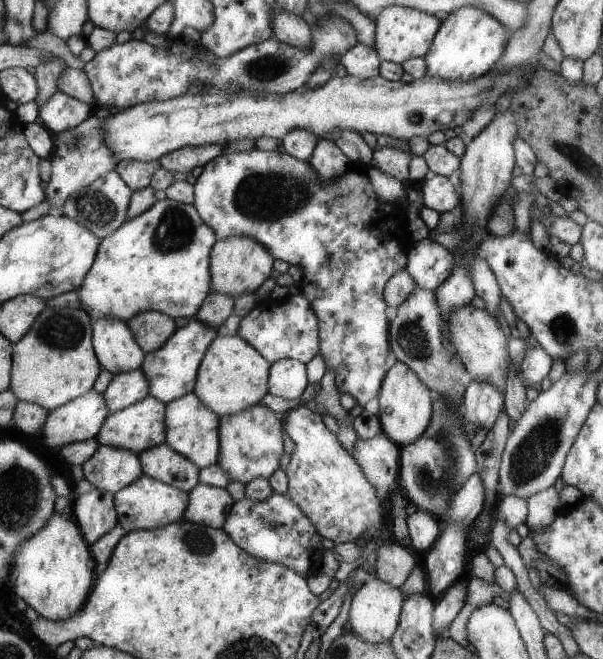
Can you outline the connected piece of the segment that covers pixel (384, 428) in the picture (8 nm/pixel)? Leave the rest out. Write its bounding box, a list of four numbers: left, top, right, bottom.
[376,360,433,448]

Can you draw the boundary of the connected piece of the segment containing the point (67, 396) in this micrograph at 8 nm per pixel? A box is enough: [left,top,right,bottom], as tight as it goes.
[10,307,104,412]

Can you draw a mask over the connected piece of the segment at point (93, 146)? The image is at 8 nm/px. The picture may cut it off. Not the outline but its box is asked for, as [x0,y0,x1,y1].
[45,115,115,213]

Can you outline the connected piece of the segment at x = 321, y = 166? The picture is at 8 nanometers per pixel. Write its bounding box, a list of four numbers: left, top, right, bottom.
[308,138,351,183]

